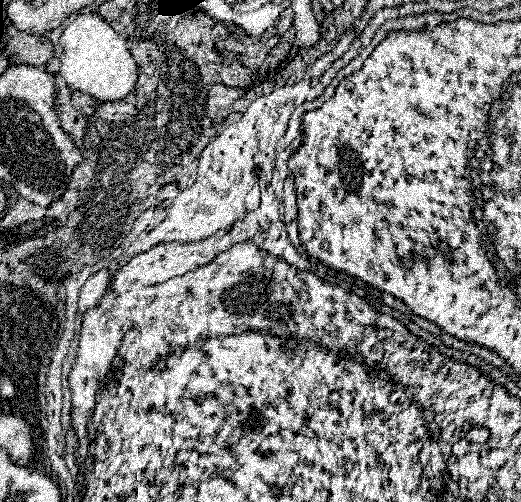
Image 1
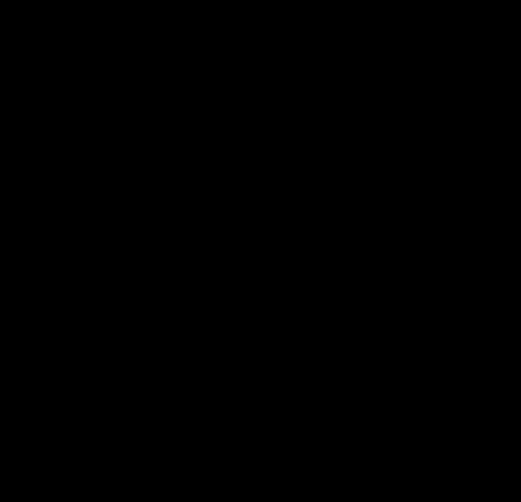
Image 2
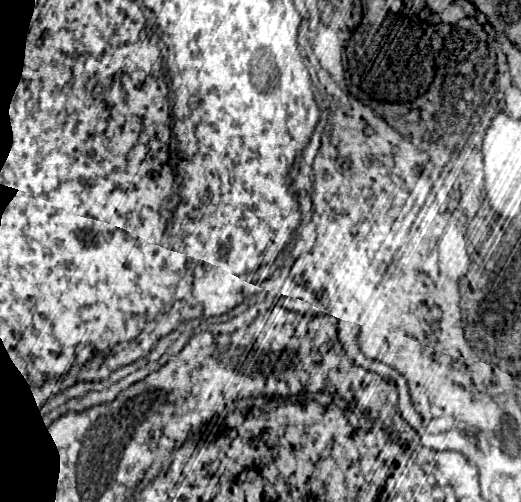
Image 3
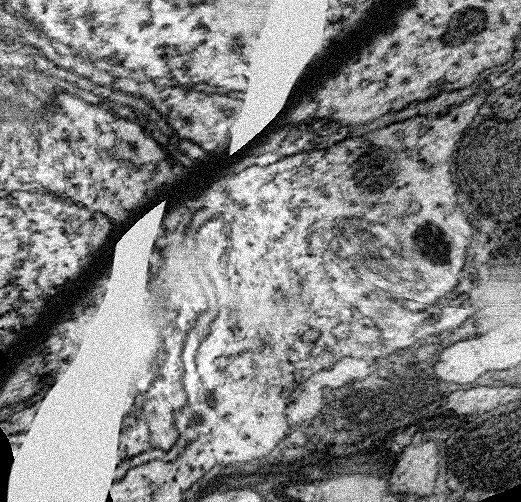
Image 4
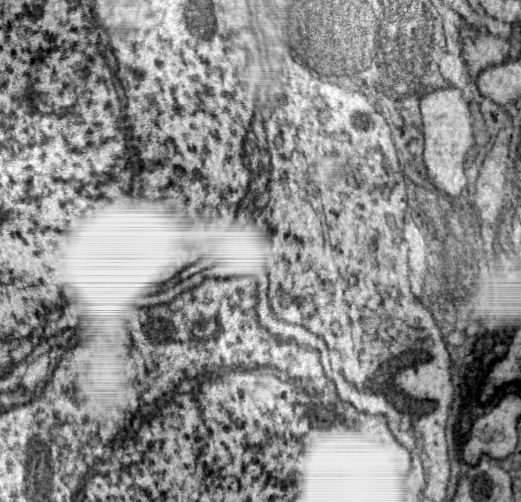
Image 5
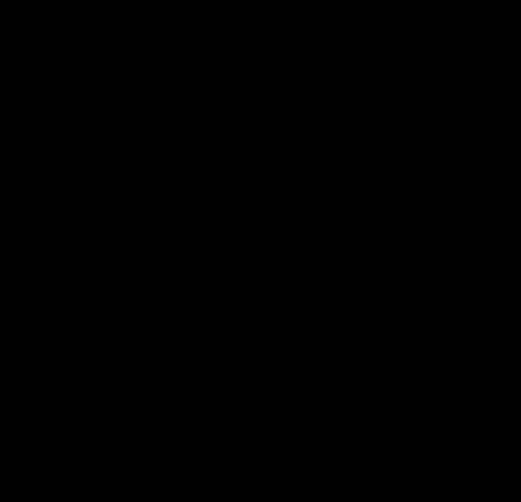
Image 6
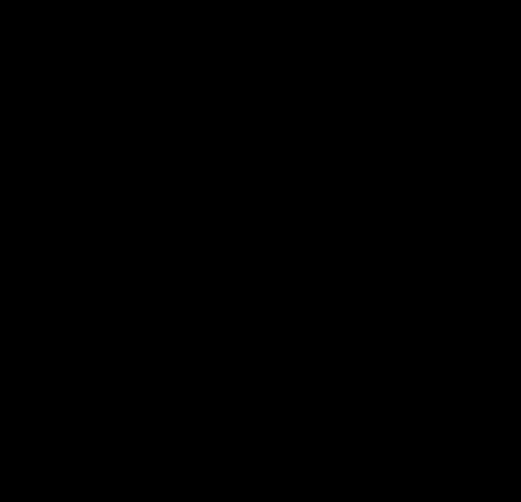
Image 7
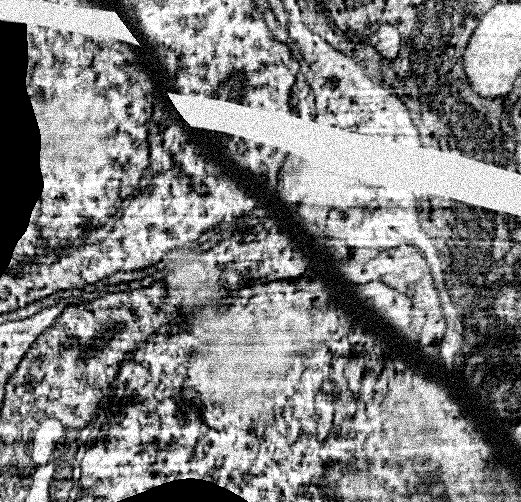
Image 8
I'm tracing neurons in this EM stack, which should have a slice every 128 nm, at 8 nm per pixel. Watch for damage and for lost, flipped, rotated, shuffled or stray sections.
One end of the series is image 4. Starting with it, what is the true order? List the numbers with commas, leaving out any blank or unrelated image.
4, 5, 3, 8, 1

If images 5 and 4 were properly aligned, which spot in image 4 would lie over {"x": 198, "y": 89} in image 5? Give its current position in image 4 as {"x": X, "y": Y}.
{"x": 374, "y": 67}

